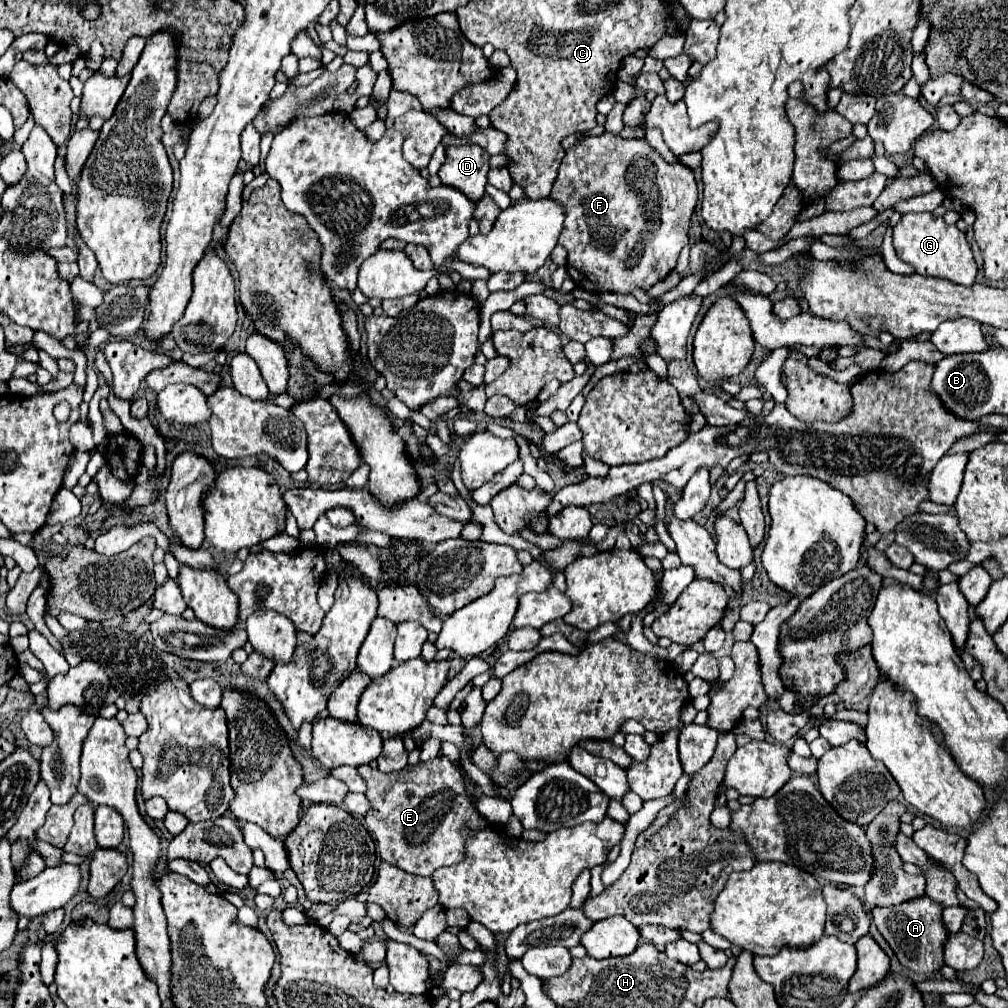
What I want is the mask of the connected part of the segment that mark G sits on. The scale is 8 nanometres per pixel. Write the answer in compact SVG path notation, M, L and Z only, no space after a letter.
M904 214L902 220L894 226L894 248L900 260L914 266L922 276L938 276L962 286L976 282L978 268L972 256L972 250L966 242L966 236L956 226L948 226L942 218L932 218L932 214Z

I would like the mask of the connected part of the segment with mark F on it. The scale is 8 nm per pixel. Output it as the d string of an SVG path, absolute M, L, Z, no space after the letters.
M604 132L602 136L582 138L574 148L566 150L550 198L566 210L558 244L568 250L566 268L574 284L594 294L632 294L636 288L650 290L674 270L680 250L688 242L688 224L698 190L694 174L680 162L664 162L662 156L648 146L646 138L624 140Z

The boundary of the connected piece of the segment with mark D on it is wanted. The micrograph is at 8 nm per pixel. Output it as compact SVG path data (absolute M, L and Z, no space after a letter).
M476 144L448 146L446 160L438 172L442 184L462 190L470 200L478 202L488 184L490 154Z

